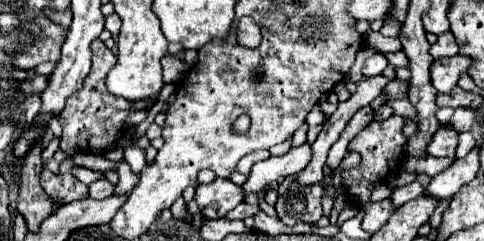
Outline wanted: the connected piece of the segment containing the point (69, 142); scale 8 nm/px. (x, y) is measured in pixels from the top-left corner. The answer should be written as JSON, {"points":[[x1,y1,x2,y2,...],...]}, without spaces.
{"points":[[102,40,92,42,92,70,84,78,82,90,68,98,66,108,60,112,60,124,62,136,60,136,60,150,64,150,68,156,76,150,84,152,106,152,110,150,116,140,120,138,120,128,124,126,126,116,130,116,136,110,144,110,144,102,128,102,124,98,116,98,110,92,106,92,106,74,116,64,116,56,104,48]]}

